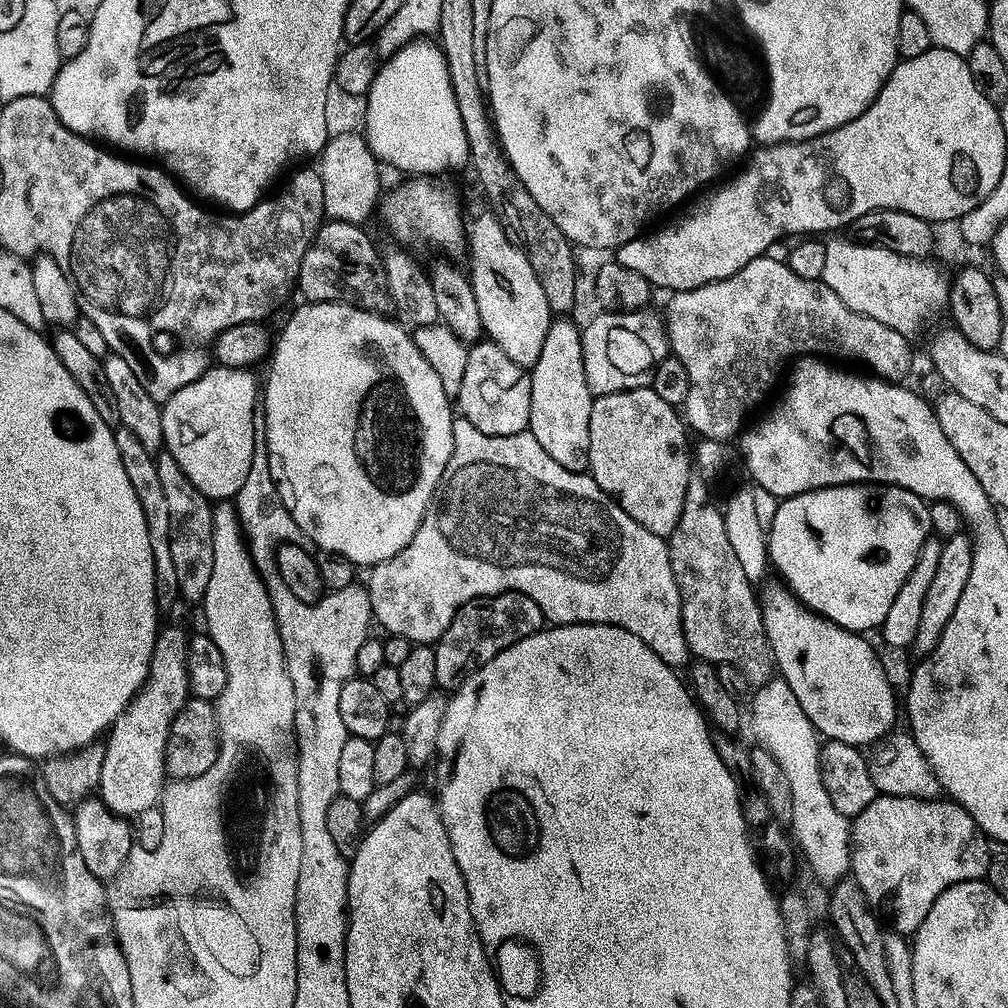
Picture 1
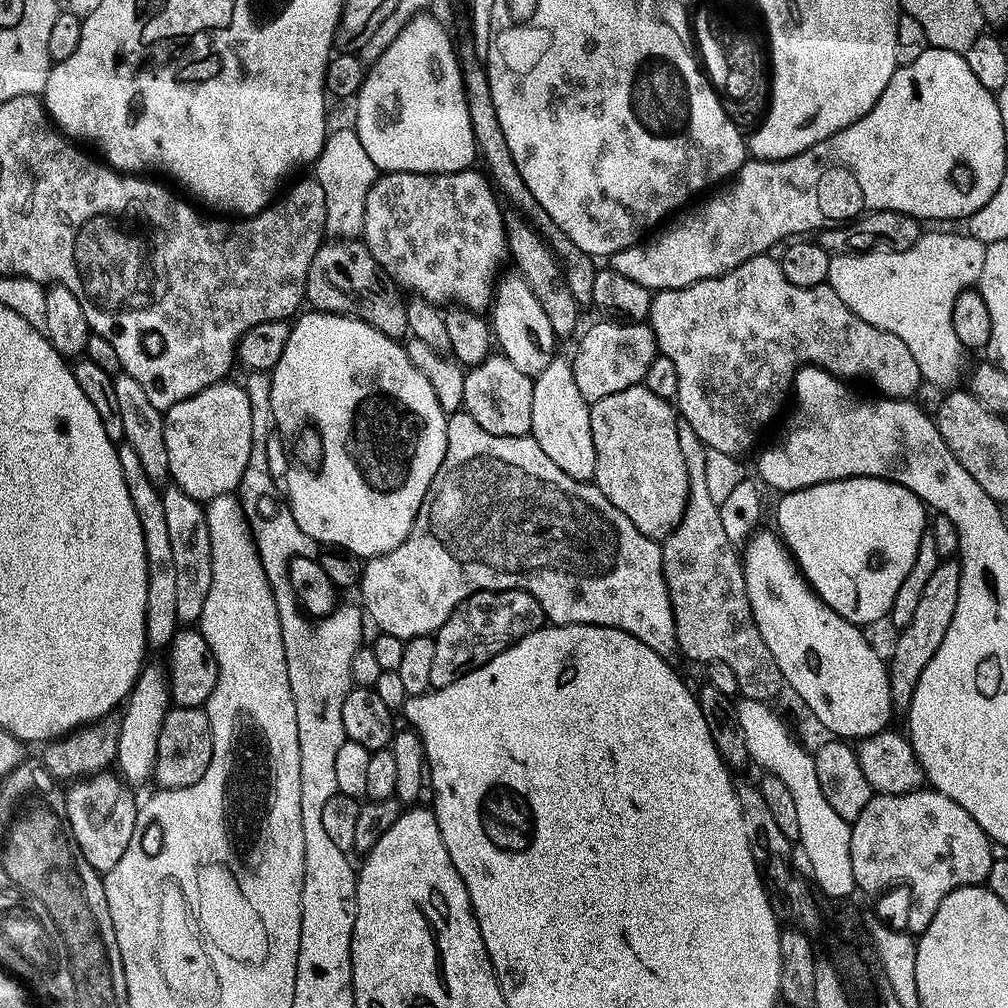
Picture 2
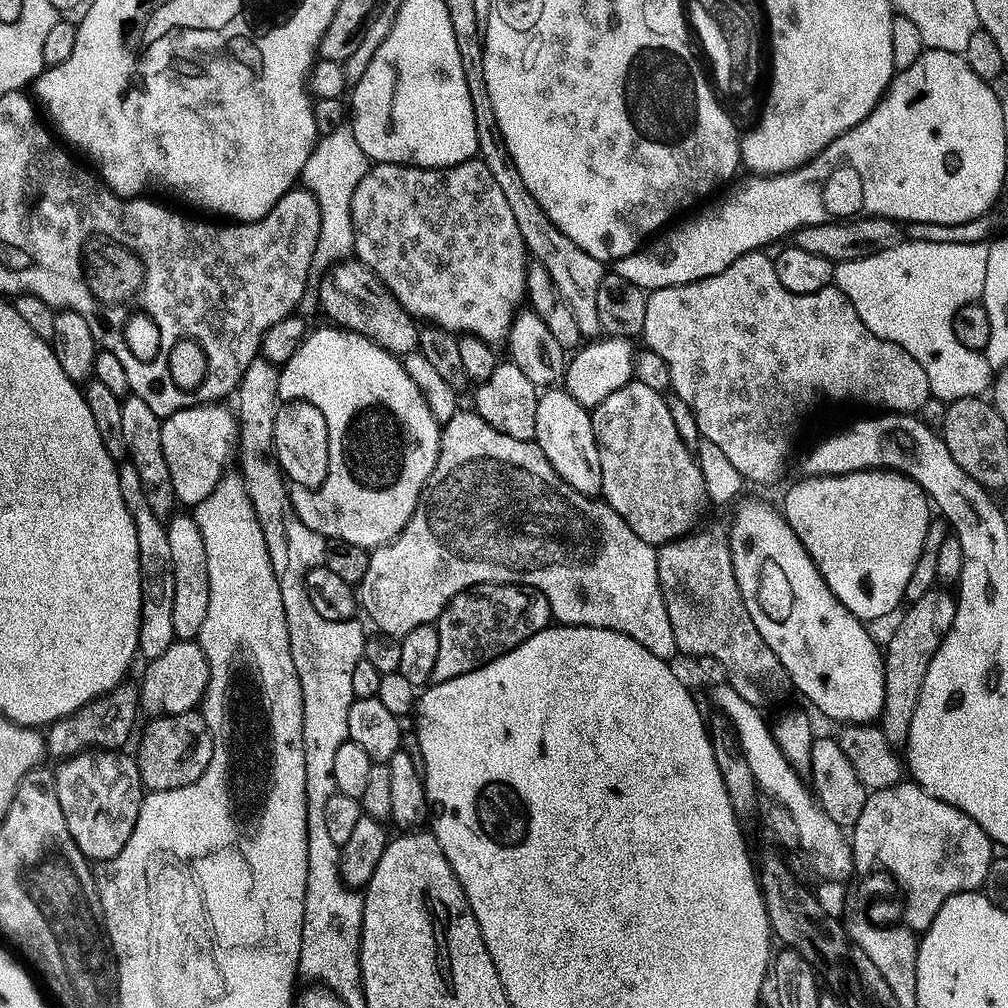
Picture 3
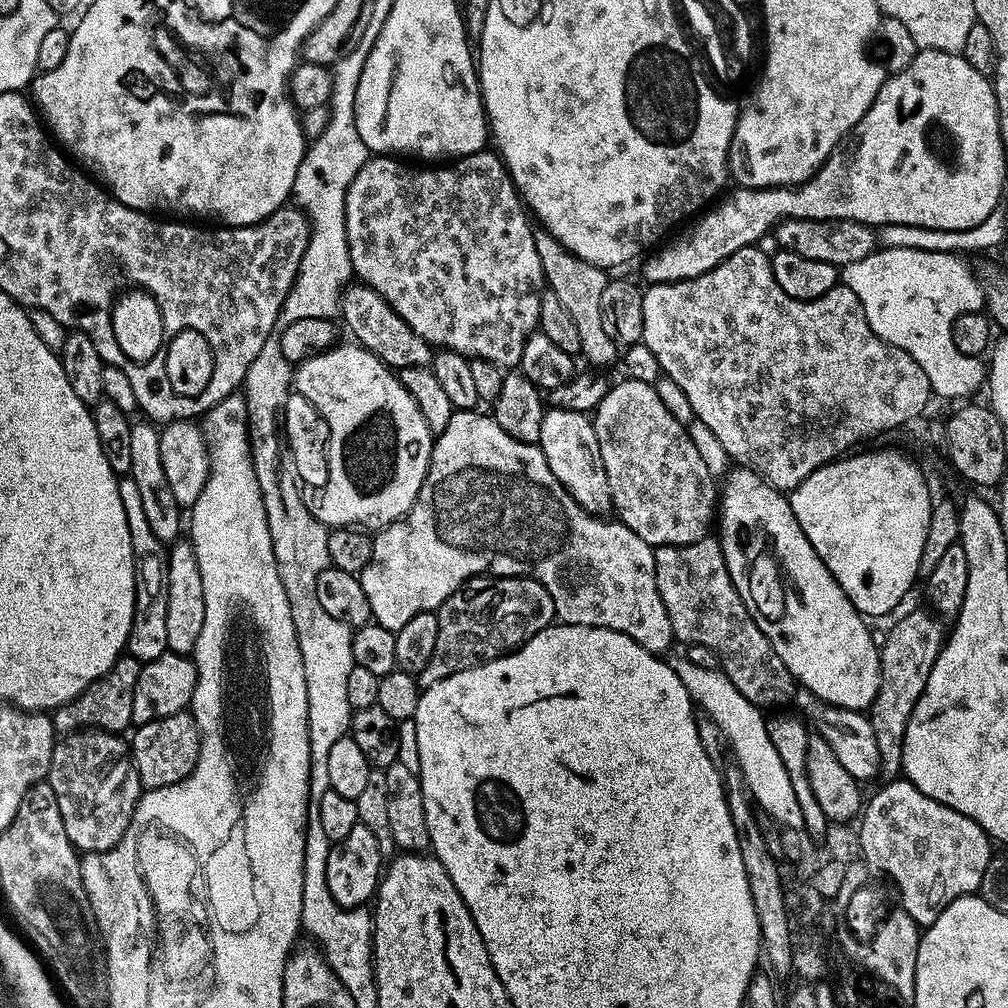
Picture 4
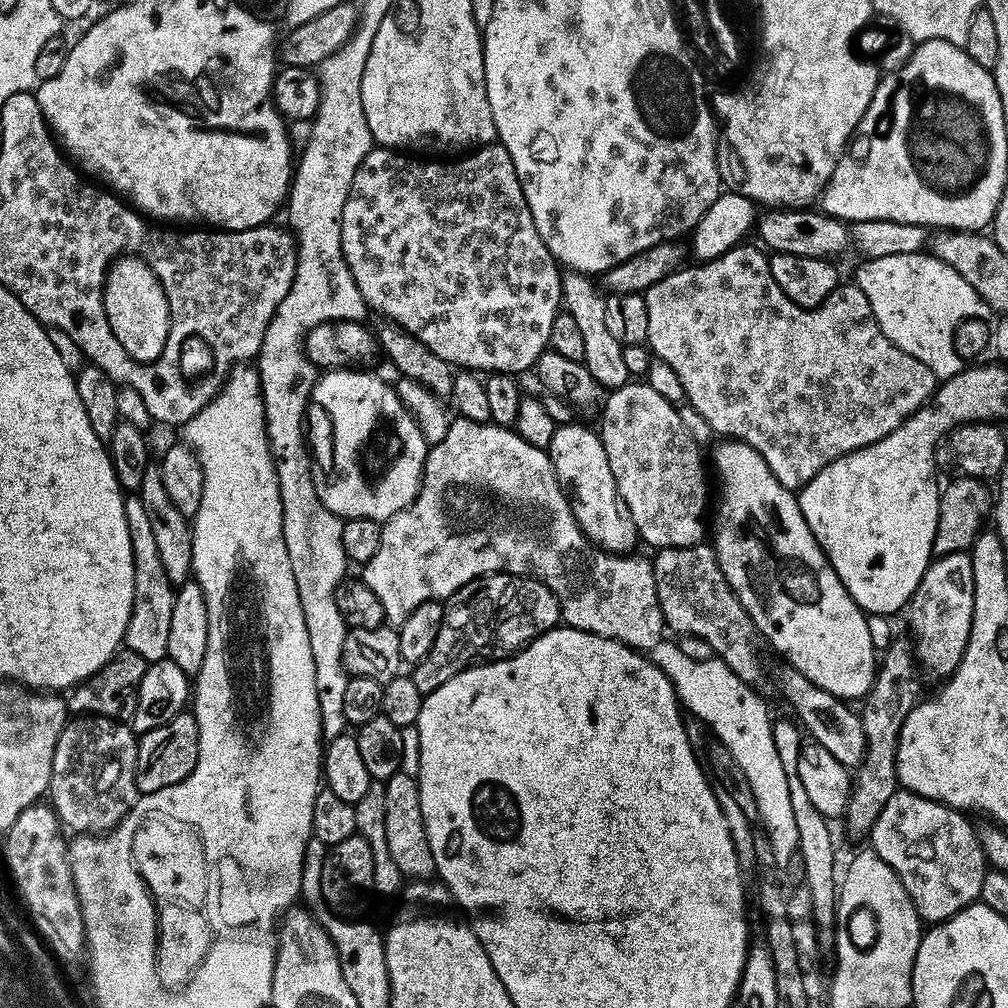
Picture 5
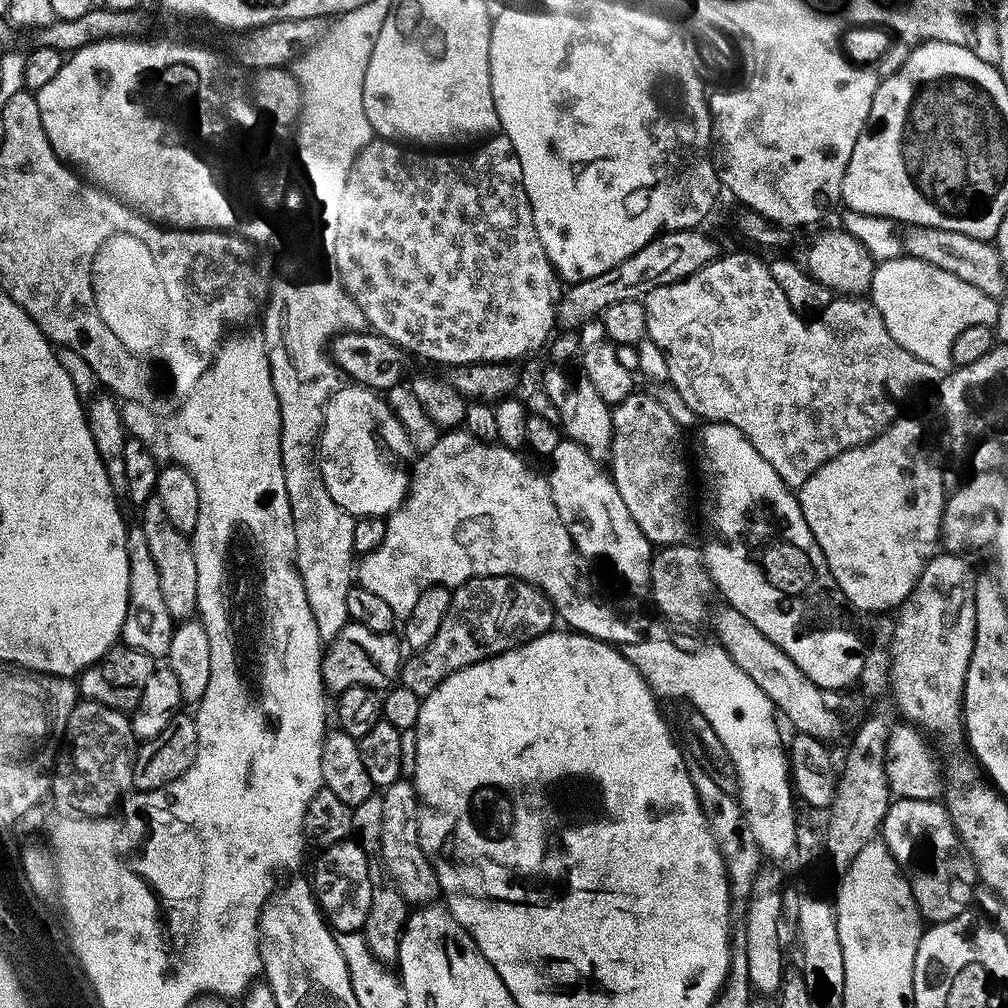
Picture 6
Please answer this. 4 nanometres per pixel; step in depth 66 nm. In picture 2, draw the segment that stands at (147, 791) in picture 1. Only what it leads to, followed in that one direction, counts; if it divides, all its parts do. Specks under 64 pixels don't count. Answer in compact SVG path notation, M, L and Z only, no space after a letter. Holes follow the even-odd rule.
M145 663L141 668L138 678L134 682L131 692L128 693L126 703L123 705L122 713L119 717L120 733L118 734L118 746L116 747L115 767L119 775L123 777L129 785L137 786L143 780L151 781L153 779L152 767L156 761L156 751L158 750L158 734L162 730L162 722L166 718L170 707L170 693L168 690L168 674L163 663L152 664Z

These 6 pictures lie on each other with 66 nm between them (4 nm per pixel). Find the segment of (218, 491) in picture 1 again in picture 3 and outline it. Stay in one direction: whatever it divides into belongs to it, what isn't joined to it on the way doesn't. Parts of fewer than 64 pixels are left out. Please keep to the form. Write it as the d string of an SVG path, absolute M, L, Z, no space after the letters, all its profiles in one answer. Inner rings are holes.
M220 402L211 404L195 404L193 408L183 408L174 414L163 417L160 421L162 432L162 454L166 458L166 470L170 470L170 482L174 486L174 494L181 505L195 506L200 504L215 490L218 482L226 475L224 468L228 459L233 459L234 445L238 440L238 420L233 409L223 408Z

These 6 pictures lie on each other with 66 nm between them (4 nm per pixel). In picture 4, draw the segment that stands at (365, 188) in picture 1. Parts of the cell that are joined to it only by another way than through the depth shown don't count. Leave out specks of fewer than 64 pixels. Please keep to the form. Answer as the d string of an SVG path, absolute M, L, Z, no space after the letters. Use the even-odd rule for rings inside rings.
M348 96L338 100L344 102L338 102L338 108L330 108L327 113L328 125L321 130L320 137L313 144L311 141L307 145L294 178L292 196L299 209L311 221L311 232L296 282L280 312L279 323L284 326L303 318L335 317L339 313L344 290L354 276L350 246L346 238L346 194L358 170L362 170L364 163L370 159L370 153L358 132L356 116L350 116Z

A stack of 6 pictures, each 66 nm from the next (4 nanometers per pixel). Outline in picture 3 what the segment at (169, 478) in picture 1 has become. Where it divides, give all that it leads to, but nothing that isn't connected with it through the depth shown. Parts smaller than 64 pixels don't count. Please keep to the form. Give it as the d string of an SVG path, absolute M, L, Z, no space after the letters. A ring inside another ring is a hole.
M173 515L167 521L166 527L168 529L168 545L170 546L170 562L172 563L172 573L174 574L174 634L177 640L196 640L202 630L202 622L206 622L206 610L210 607L210 574L206 574L206 546L202 546L202 534L191 515Z

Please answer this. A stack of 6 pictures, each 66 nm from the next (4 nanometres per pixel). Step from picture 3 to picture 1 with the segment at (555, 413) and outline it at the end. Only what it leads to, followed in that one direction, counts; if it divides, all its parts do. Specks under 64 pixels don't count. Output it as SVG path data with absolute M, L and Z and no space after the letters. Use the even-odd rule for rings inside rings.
M568 318L553 319L546 346L538 354L538 362L530 369L530 418L527 431L538 438L542 450L571 472L583 472L590 458L590 410L594 399L587 388L583 369L581 329L575 328Z

